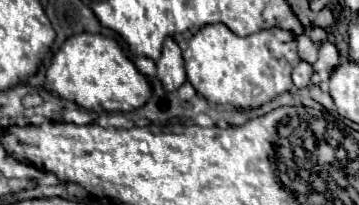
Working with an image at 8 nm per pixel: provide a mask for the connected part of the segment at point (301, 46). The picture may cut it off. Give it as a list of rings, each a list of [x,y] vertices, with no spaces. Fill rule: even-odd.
[[[304,35],[296,37],[296,41],[298,41],[298,55],[300,55],[306,63],[310,63],[310,65],[312,65],[312,63],[316,63],[319,51],[318,45],[312,43],[312,41],[310,41],[310,37],[304,37]]]

